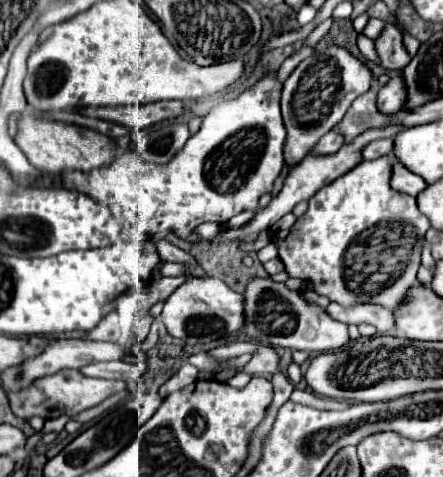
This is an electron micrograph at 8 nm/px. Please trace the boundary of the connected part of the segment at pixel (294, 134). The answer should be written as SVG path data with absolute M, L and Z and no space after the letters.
M328 46L316 50L314 56L302 60L288 76L282 88L282 118L286 126L284 160L286 166L296 166L318 144L318 140L330 132L346 114L350 104L364 92L368 92L372 72L358 62L348 50L340 46Z

